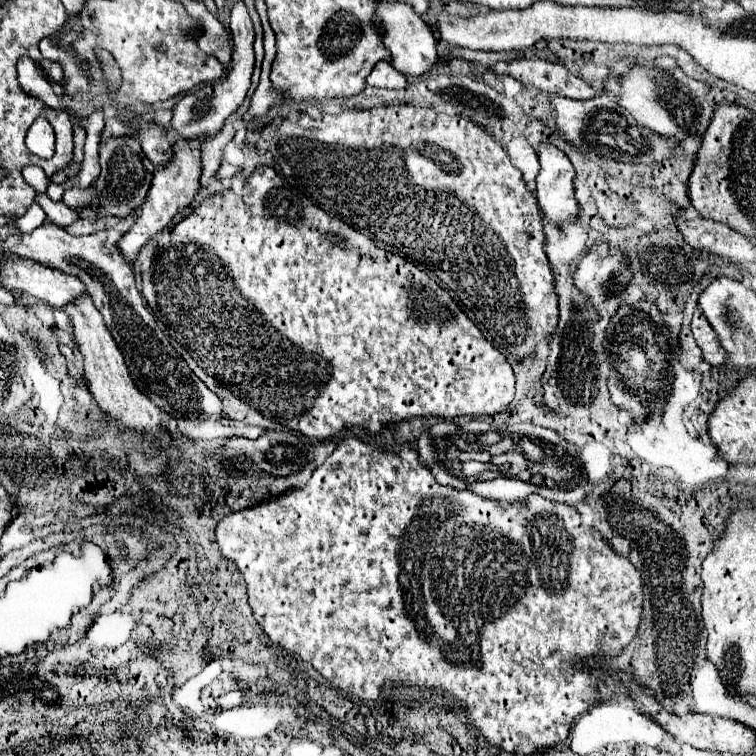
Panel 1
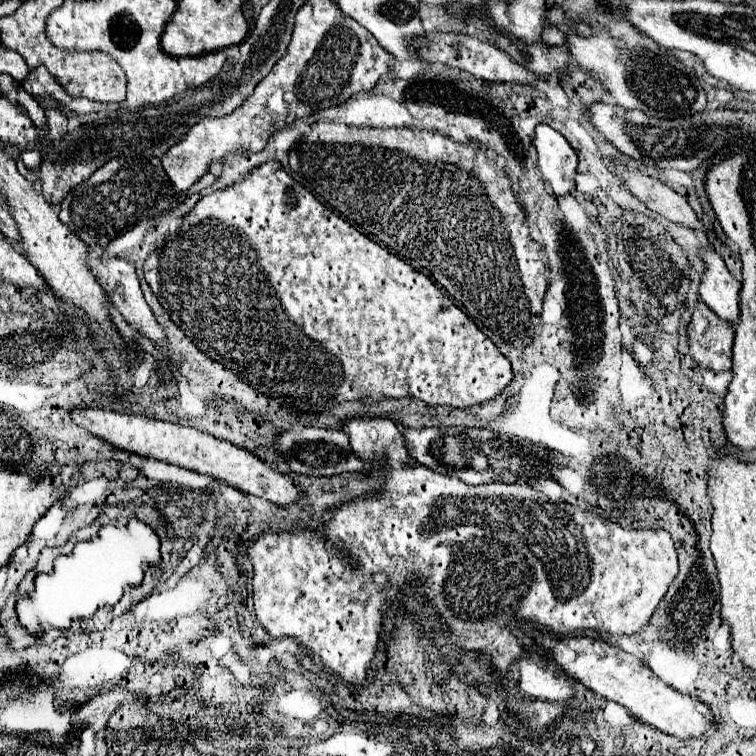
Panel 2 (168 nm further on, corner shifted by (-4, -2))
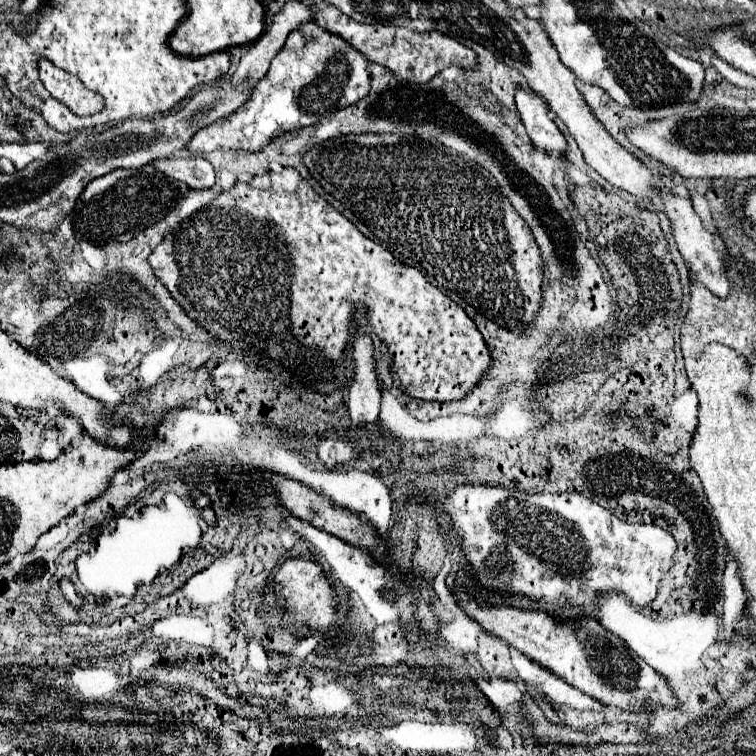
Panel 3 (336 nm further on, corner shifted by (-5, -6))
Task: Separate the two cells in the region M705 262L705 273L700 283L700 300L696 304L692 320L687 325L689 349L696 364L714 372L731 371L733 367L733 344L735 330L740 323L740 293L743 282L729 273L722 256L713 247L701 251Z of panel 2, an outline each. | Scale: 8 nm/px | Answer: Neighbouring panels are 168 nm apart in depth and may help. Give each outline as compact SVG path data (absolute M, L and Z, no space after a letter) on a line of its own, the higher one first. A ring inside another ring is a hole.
M706 246L701 251L701 258L705 262L705 273L700 283L700 300L711 309L719 319L729 323L733 329L740 323L740 293L743 287L743 282L736 280L736 278L729 273L726 268L722 256L717 254L713 247Z
M699 300L687 325L689 349L696 364L714 372L731 371L735 330Z

